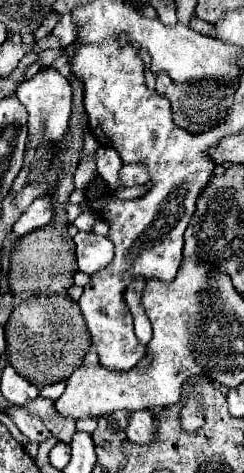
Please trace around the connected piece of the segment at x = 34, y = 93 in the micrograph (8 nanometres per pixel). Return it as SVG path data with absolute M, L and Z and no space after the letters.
M47 68L45 72L37 72L31 80L23 82L17 90L17 98L29 112L29 124L27 126L29 126L31 146L27 150L27 156L25 156L25 166L29 166L43 134L53 142L57 142L65 136L69 116L71 116L71 86L69 86L67 78L61 76L61 72L57 72L55 68Z

